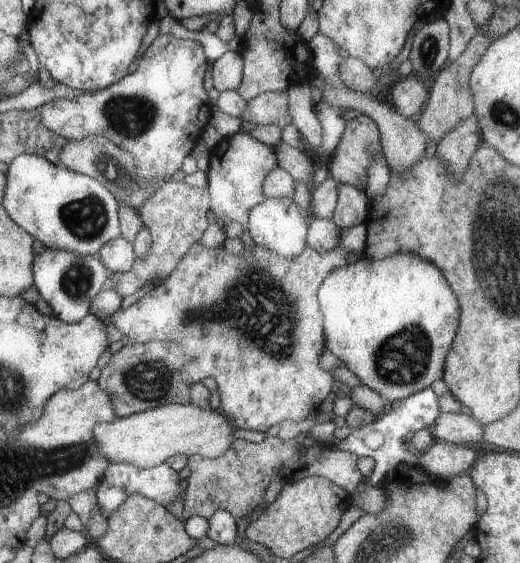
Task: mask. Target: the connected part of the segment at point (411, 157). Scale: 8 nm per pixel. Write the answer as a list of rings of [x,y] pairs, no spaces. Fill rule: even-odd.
[[[317,32],[309,40],[307,46],[309,46],[309,54],[313,58],[313,74],[321,76],[325,82],[325,86],[321,90],[321,96],[323,96],[321,100],[325,100],[325,104],[329,104],[329,106],[343,108],[343,110],[359,110],[361,116],[369,116],[377,124],[379,138],[381,138],[381,154],[383,154],[383,158],[391,170],[391,176],[397,176],[397,178],[405,176],[417,164],[417,160],[425,156],[425,144],[427,144],[425,132],[421,132],[417,122],[413,122],[411,118],[397,114],[393,106],[375,100],[375,94],[367,96],[367,94],[359,94],[359,92],[349,90],[343,84],[343,80],[339,78],[339,62],[341,62],[341,56],[337,54],[339,46],[335,42],[331,42],[327,36],[321,36]]]

